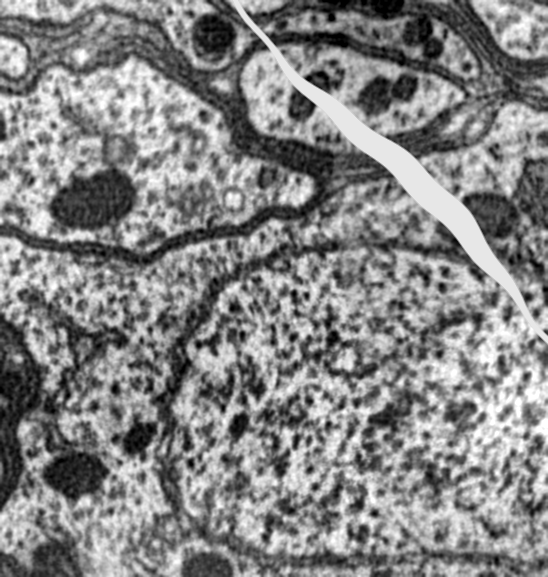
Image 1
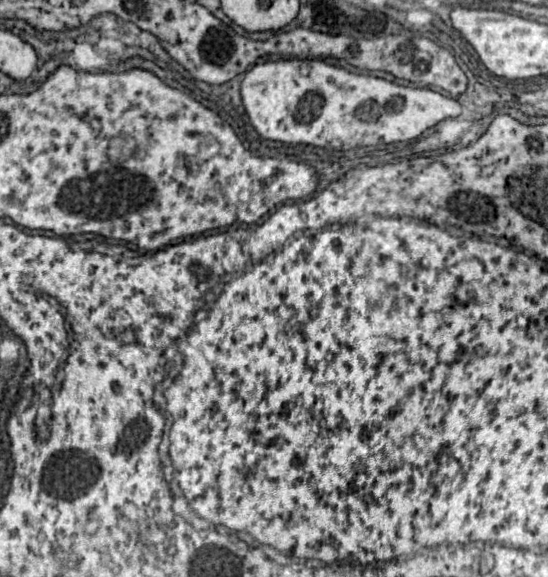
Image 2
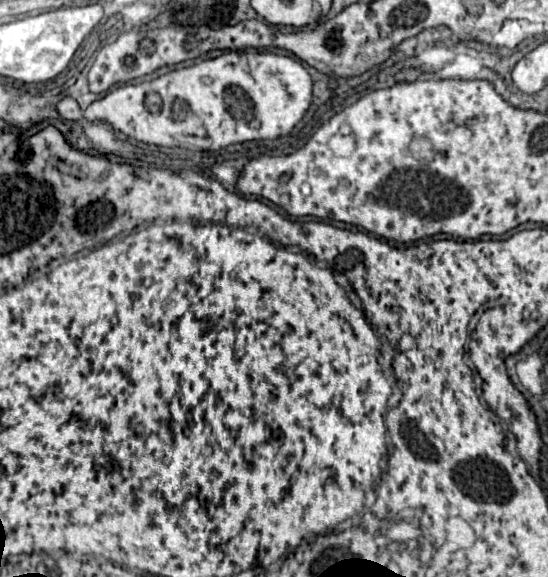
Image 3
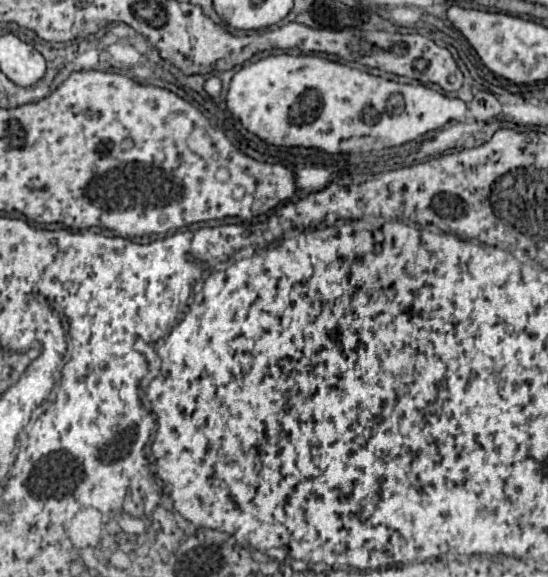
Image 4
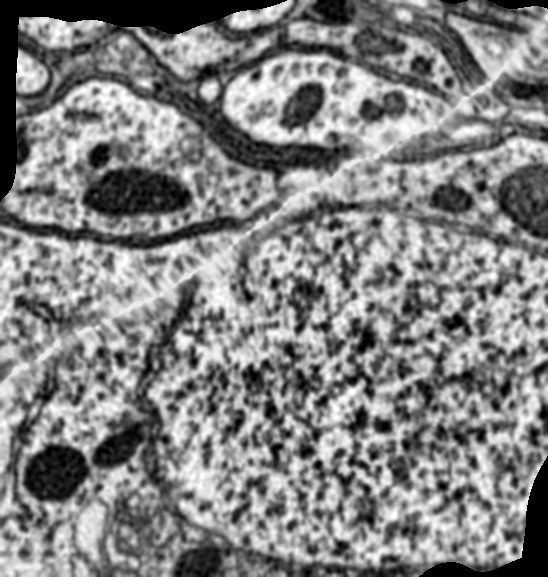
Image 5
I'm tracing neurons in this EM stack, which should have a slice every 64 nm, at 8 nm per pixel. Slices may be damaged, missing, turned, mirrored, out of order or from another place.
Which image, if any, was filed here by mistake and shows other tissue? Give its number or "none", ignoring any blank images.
none

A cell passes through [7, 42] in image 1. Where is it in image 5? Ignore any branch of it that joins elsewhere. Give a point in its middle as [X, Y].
[28, 76]

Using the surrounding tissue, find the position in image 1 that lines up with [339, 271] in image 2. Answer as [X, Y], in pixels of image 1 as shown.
[324, 286]

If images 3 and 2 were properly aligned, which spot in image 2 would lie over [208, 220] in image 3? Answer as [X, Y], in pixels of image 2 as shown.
[334, 218]

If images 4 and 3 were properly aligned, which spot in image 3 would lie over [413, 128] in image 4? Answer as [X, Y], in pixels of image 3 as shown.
[137, 128]

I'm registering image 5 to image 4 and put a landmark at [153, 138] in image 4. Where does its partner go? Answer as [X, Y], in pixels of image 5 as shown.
[148, 144]

